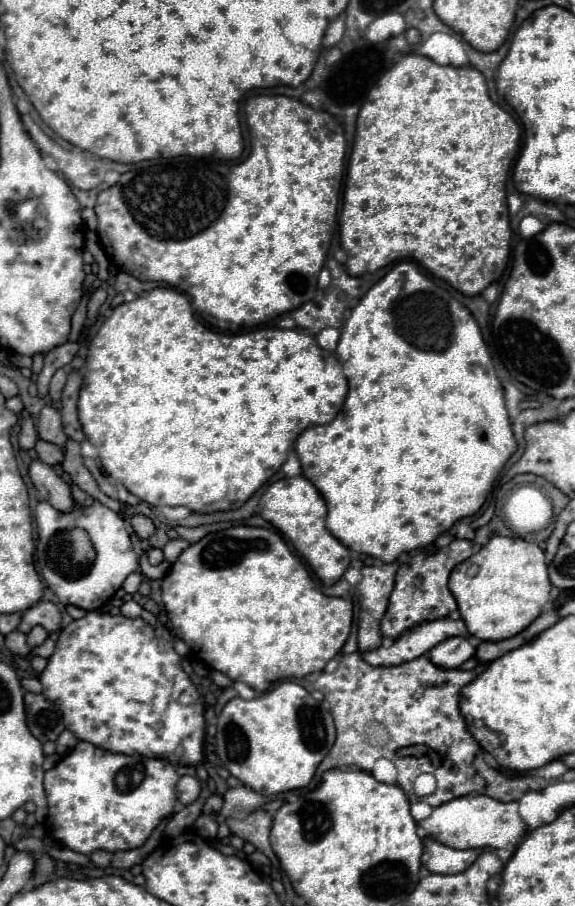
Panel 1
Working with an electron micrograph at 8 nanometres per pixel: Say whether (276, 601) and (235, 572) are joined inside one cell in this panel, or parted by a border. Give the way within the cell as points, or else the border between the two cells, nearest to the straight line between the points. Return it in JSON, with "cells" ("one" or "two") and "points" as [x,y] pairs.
{"cells":"one","points":[[277,596]]}

